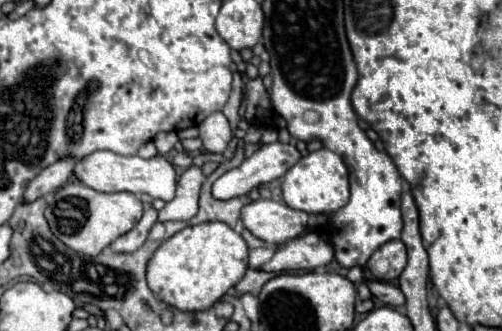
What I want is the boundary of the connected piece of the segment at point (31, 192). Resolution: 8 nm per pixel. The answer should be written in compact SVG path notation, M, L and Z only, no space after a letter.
M61 157L59 161L51 163L47 169L43 169L29 185L25 191L25 201L35 201L37 197L55 193L61 185L67 183L75 167L75 157Z

